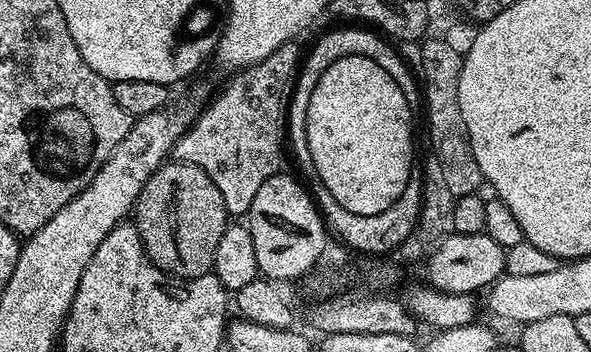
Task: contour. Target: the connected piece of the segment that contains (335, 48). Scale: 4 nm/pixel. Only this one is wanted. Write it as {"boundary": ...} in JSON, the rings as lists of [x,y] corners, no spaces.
{"boundary":[[[368,26],[340,27],[344,28],[336,28],[333,32],[326,33],[325,36],[313,46],[312,53],[310,53],[309,56],[307,53],[306,59],[301,63],[300,75],[296,78],[296,88],[292,92],[292,101],[288,107],[286,140],[290,145],[291,155],[294,156],[300,152],[300,158],[298,160],[304,160],[304,164],[308,164],[308,156],[304,156],[304,146],[308,143],[308,139],[306,138],[306,110],[310,106],[310,94],[314,94],[314,86],[318,86],[318,78],[322,78],[326,66],[338,62],[338,58],[342,58],[343,56],[370,58],[370,62],[378,62],[378,66],[382,66],[382,70],[386,70],[386,74],[390,74],[390,78],[394,78],[398,90],[402,90],[402,94],[408,104],[416,106],[419,105],[422,100],[422,88],[421,85],[417,83],[418,76],[414,71],[413,65],[411,68],[411,66],[391,48],[393,45],[389,43],[381,33]]]}

